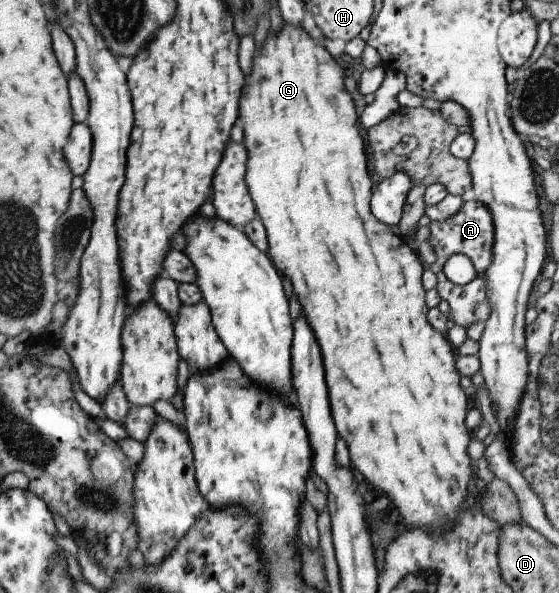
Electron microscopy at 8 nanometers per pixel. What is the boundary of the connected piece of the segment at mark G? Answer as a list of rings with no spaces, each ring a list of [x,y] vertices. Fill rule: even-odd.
[[[283,21],[283,27],[278,32],[272,32],[271,27],[268,27],[268,33],[266,33],[266,39],[264,39],[262,49],[258,49],[258,47],[256,47],[252,69],[250,74],[244,79],[244,87],[242,87],[240,101],[238,101],[238,118],[240,118],[244,123],[244,147],[248,149],[248,161],[246,161],[246,185],[248,185],[250,197],[252,197],[252,199],[254,199],[254,203],[256,203],[258,215],[262,217],[262,223],[264,223],[264,227],[266,227],[266,231],[268,231],[268,243],[270,243],[270,249],[268,249],[267,254],[270,255],[270,253],[272,253],[272,257],[270,258],[274,261],[274,265],[278,267],[278,271],[282,271],[284,275],[288,275],[288,279],[292,281],[294,291],[296,291],[296,295],[298,295],[298,299],[300,299],[300,303],[302,303],[302,309],[304,309],[304,313],[308,315],[308,323],[312,325],[314,335],[316,335],[316,339],[318,339],[318,341],[320,341],[320,345],[322,345],[322,357],[324,357],[324,369],[326,369],[326,383],[328,383],[330,405],[332,405],[332,419],[334,419],[334,425],[336,425],[338,435],[340,435],[340,437],[346,441],[346,445],[348,445],[350,461],[352,461],[354,469],[356,469],[356,471],[360,471],[360,473],[362,473],[362,477],[364,477],[370,485],[374,485],[376,489],[380,489],[380,491],[382,491],[382,493],[384,493],[384,495],[394,503],[394,507],[400,511],[400,517],[402,517],[410,527],[414,527],[414,529],[426,529],[426,531],[438,531],[438,529],[444,529],[444,527],[454,525],[454,521],[458,519],[458,513],[460,513],[460,509],[462,509],[462,505],[464,505],[464,501],[466,501],[466,496],[468,495],[468,483],[470,483],[470,477],[472,477],[472,463],[470,463],[470,457],[468,457],[468,453],[466,453],[470,433],[468,433],[469,429],[464,427],[464,425],[466,425],[466,413],[468,413],[468,409],[466,407],[468,407],[469,391],[463,390],[460,386],[461,375],[458,373],[458,369],[456,369],[454,359],[455,353],[452,350],[452,345],[447,339],[447,336],[443,333],[436,333],[436,330],[432,329],[432,327],[430,327],[430,323],[426,321],[426,311],[428,311],[428,307],[426,307],[426,301],[424,301],[424,286],[422,283],[424,269],[422,266],[422,258],[417,256],[416,253],[414,253],[414,250],[404,243],[401,234],[399,234],[398,227],[396,227],[396,229],[390,229],[388,225],[382,225],[380,221],[376,221],[376,217],[370,213],[372,181],[370,181],[370,175],[368,175],[368,163],[366,163],[364,141],[362,141],[362,137],[360,137],[360,129],[358,129],[358,115],[356,115],[356,109],[354,109],[354,103],[352,103],[351,93],[348,92],[345,87],[345,78],[342,67],[340,67],[334,57],[326,50],[326,48],[324,48],[320,41],[314,40],[302,25],[290,25],[290,23]],[[386,231],[396,231],[396,233],[398,233],[398,237],[394,237],[394,235],[390,235],[390,233],[388,233],[388,235],[382,235],[382,233],[386,233]]]

